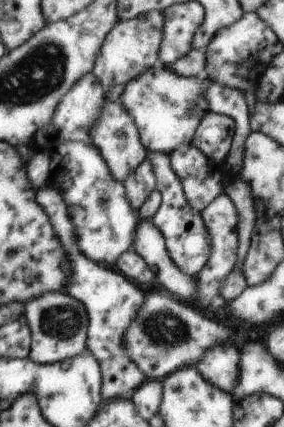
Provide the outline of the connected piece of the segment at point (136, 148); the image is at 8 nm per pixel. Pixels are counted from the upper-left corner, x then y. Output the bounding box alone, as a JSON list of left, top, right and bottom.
[91,99,147,183]

